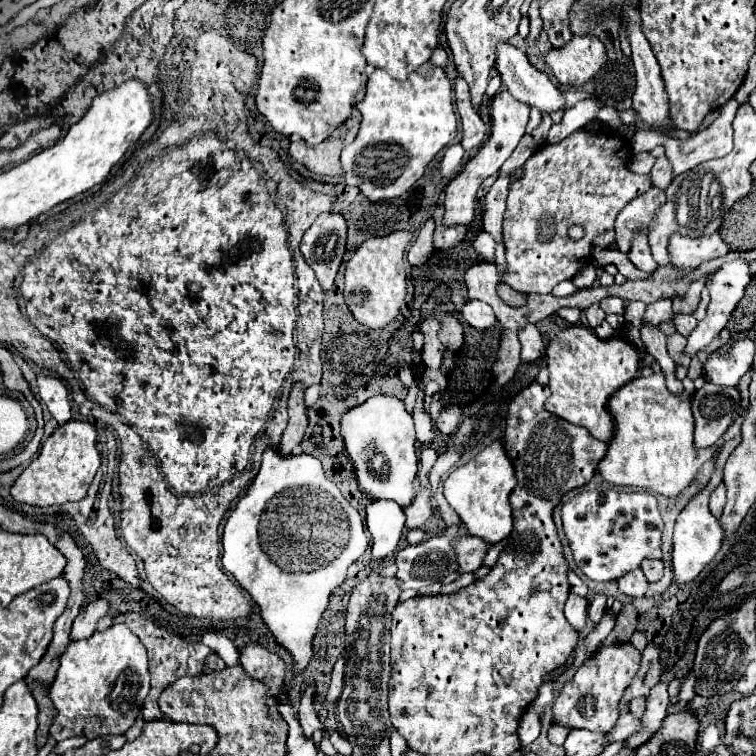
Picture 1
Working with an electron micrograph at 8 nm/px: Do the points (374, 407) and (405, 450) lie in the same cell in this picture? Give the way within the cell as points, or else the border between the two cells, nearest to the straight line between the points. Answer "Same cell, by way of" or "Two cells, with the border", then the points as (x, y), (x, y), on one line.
Same cell, by way of (405, 445)

